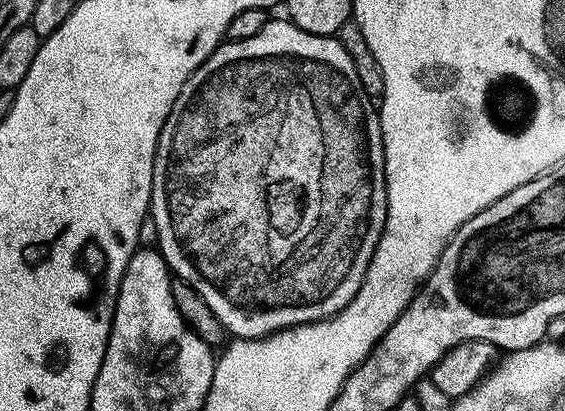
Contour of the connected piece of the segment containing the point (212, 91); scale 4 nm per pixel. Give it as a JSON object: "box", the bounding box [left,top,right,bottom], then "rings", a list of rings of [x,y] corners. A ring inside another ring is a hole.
{"box":[151,19,389,338],"rings":[[[269,19],[265,26],[250,38],[243,39],[242,41],[226,40],[218,45],[217,50],[190,75],[183,87],[183,91],[179,91],[179,99],[175,99],[175,103],[163,123],[163,131],[157,140],[157,150],[153,160],[151,225],[153,221],[153,229],[157,232],[155,245],[161,256],[165,258],[165,262],[169,265],[170,270],[180,280],[187,282],[191,287],[195,287],[195,291],[199,291],[199,295],[203,295],[203,299],[207,299],[207,307],[211,307],[211,311],[215,311],[215,315],[219,315],[219,319],[224,323],[226,330],[234,338],[266,337],[268,333],[276,333],[278,329],[290,329],[296,325],[311,324],[313,321],[335,317],[341,309],[351,303],[351,299],[355,299],[355,295],[365,278],[367,267],[373,258],[375,247],[385,230],[387,207],[389,206],[387,203],[387,189],[385,188],[385,148],[383,147],[383,135],[381,134],[381,119],[378,110],[374,106],[372,109],[368,104],[372,105],[367,100],[363,87],[359,83],[359,75],[355,71],[355,63],[351,63],[351,55],[347,55],[347,51],[341,45],[340,40],[336,36],[320,37],[319,35],[311,35],[288,19],[282,19],[282,21]]]}

